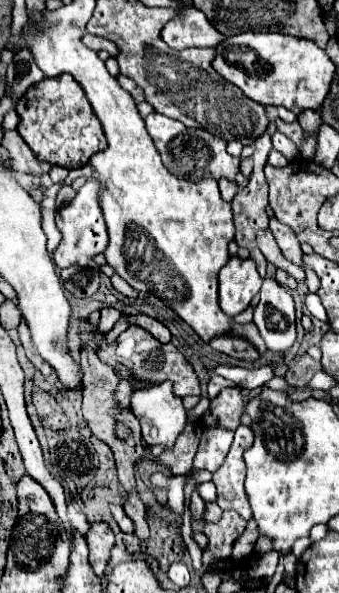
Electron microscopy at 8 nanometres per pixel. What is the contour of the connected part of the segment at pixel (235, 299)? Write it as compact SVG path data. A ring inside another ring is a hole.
M230 257L230 261L220 271L220 307L226 315L234 317L242 313L252 297L260 291L262 277L258 275L256 263L252 259Z

